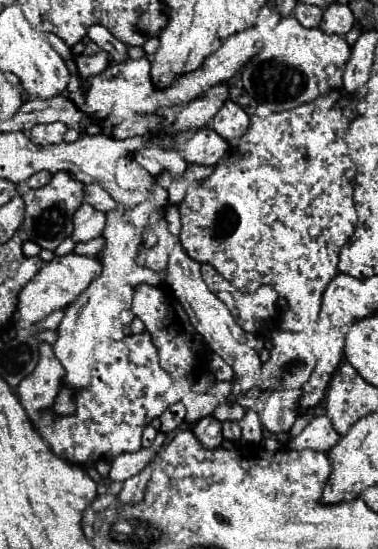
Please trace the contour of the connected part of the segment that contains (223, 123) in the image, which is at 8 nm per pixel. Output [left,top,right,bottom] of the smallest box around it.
[213,101,249,139]

